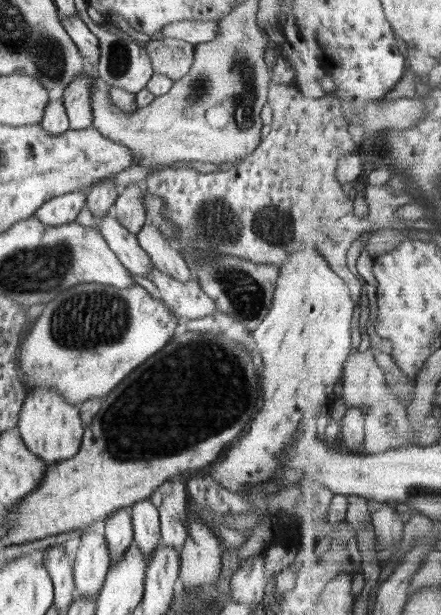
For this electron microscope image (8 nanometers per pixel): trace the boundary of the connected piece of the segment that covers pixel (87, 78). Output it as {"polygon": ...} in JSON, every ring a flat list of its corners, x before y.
{"polygon":[[83,73,76,76,64,89,62,104,66,108,68,120,70,120,69,130,83,130,93,124,92,106,90,106,90,89,92,81,98,78]]}

